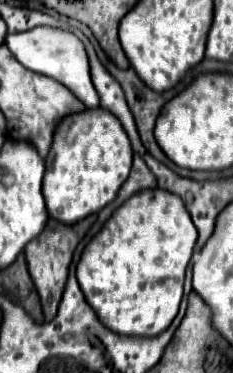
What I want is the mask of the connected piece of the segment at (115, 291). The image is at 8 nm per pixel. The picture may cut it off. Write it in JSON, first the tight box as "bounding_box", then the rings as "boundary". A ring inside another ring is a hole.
{"bounding_box":[77,190,197,338],"boundary":[[[143,190],[131,196],[113,212],[103,230],[85,246],[77,264],[77,280],[87,304],[95,310],[99,322],[115,334],[153,338],[169,328],[179,312],[183,296],[183,280],[193,256],[197,232],[191,216],[179,196],[165,190]]]}

